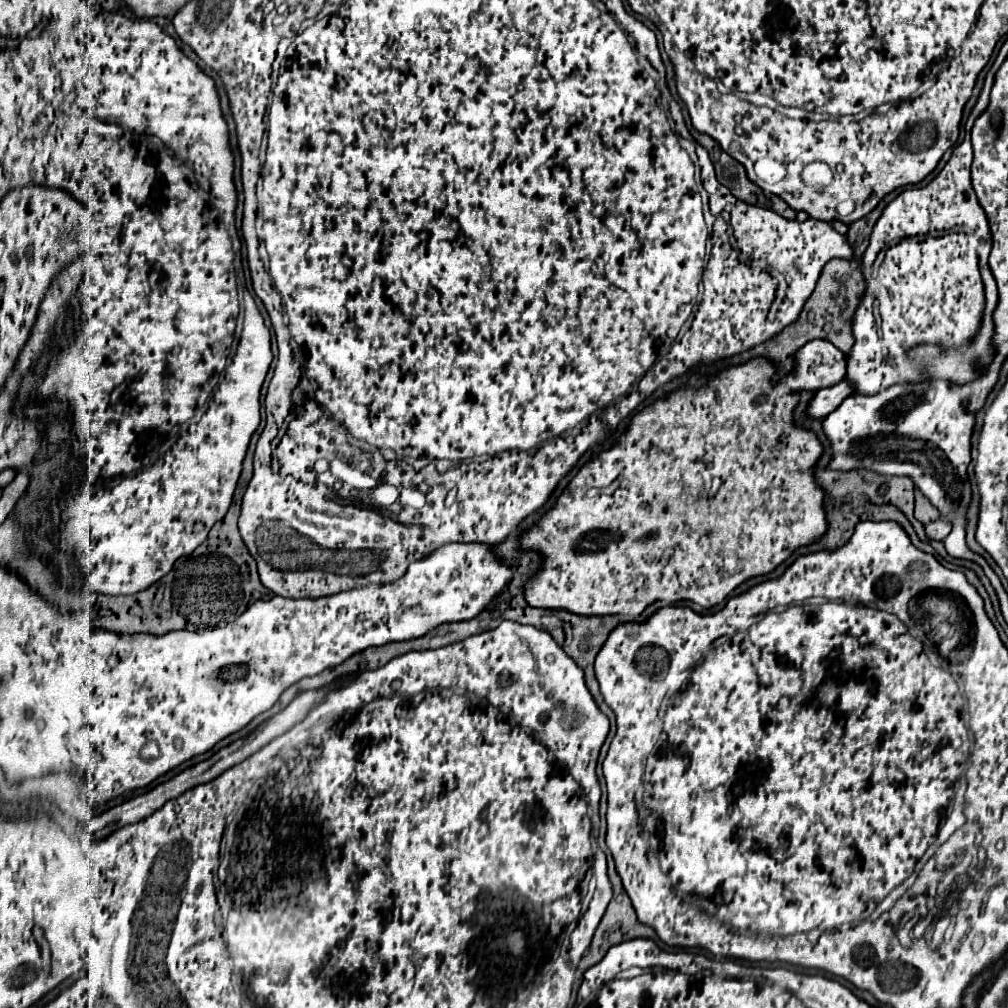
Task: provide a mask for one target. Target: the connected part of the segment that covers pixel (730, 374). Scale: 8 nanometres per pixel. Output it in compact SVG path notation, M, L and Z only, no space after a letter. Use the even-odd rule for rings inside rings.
M753 359L737 367L729 367L717 375L711 375L705 383L699 381L695 375L691 379L691 387L685 391L671 393L665 401L657 401L651 407L643 409L639 415L633 417L629 431L619 439L619 443L603 451L601 455L593 457L587 465L581 467L581 471L571 479L571 483L565 487L561 495L561 503L557 503L553 509L549 509L543 519L525 531L521 535L521 547L523 549L537 549L543 555L543 569L537 577L533 577L525 585L525 599L533 607L543 607L543 609L567 609L579 615L607 615L607 613L623 613L623 615L641 615L643 609L657 601L657 599L667 599L671 603L689 599L705 609L721 603L739 583L747 581L749 577L755 575L765 575L773 571L779 563L783 563L791 551L795 551L799 545L807 545L813 539L823 535L823 529L827 525L823 517L823 493L819 493L819 485L815 485L811 467L819 459L823 447L817 441L815 433L797 429L791 423L791 409L797 403L799 397L795 395L777 395L777 381L773 379L775 367L765 361L765 359ZM713 477L720 477L723 485L719 491L709 497L711 481Z

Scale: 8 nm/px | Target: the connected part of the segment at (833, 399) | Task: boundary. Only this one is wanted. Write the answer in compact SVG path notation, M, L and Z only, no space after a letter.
M843 379L839 385L833 385L833 387L825 387L825 389L819 389L815 393L815 397L809 401L807 409L805 409L805 415L809 419L823 419L827 417L835 407L841 405L841 401L845 397L851 395L851 385Z

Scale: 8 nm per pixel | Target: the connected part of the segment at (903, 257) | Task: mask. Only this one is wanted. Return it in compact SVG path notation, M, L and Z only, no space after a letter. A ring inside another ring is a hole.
M965 139L953 149L951 159L929 185L925 185L923 189L905 189L893 201L889 201L871 231L869 247L861 258L860 268L867 291L871 295L875 295L877 279L879 307L876 304L873 309L873 297L865 293L861 295L853 315L851 329L855 343L851 355L847 353L847 381L851 377L853 393L857 395L875 395L885 389L883 385L905 383L908 376L910 381L945 379L956 386L971 383L983 374L993 360L995 350L991 345L994 333L992 316L999 299L997 283L987 263L992 247L989 223L971 187L971 157L971 143L969 139ZM891 241L899 243L887 249L879 273L877 277L873 277L871 267L877 261L879 251ZM873 315L879 334L881 329L883 339L887 341L887 362L883 356L884 350L875 349L875 330L867 333L867 329L873 327ZM919 345L934 345L934 349L915 349ZM911 349L915 349L915 361L911 361L911 365L896 363L894 368L890 357L899 359ZM906 368L911 369L909 371L912 375L905 376L906 370L903 373L903 369Z

